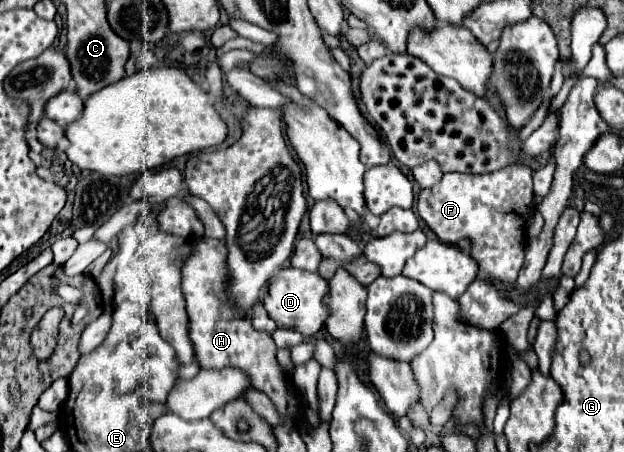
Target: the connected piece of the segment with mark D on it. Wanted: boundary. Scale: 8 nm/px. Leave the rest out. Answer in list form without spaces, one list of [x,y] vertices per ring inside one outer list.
[[[282,267],[274,277],[268,279],[266,289],[262,293],[262,303],[278,327],[296,329],[306,337],[312,337],[316,331],[320,331],[328,317],[328,307],[322,303],[326,291],[328,283],[318,273],[310,273],[296,267]]]

